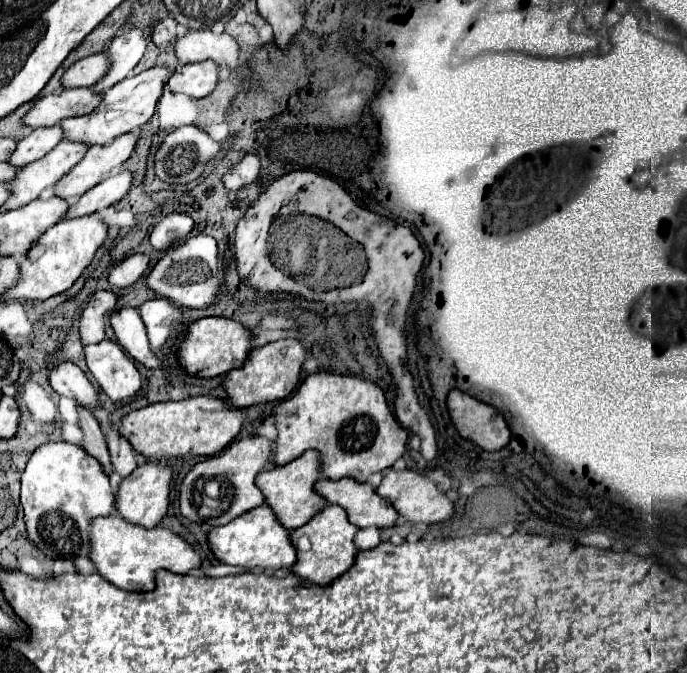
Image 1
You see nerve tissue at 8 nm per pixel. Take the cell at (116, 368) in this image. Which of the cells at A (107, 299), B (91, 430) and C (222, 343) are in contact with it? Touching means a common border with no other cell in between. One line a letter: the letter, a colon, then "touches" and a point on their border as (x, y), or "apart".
A: touches (96, 343)
B: apart
C: apart

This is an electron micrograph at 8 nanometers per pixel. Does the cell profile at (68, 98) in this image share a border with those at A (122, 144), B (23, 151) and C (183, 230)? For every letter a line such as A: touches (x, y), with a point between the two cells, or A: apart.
A: apart
B: touches (46, 126)
C: apart

